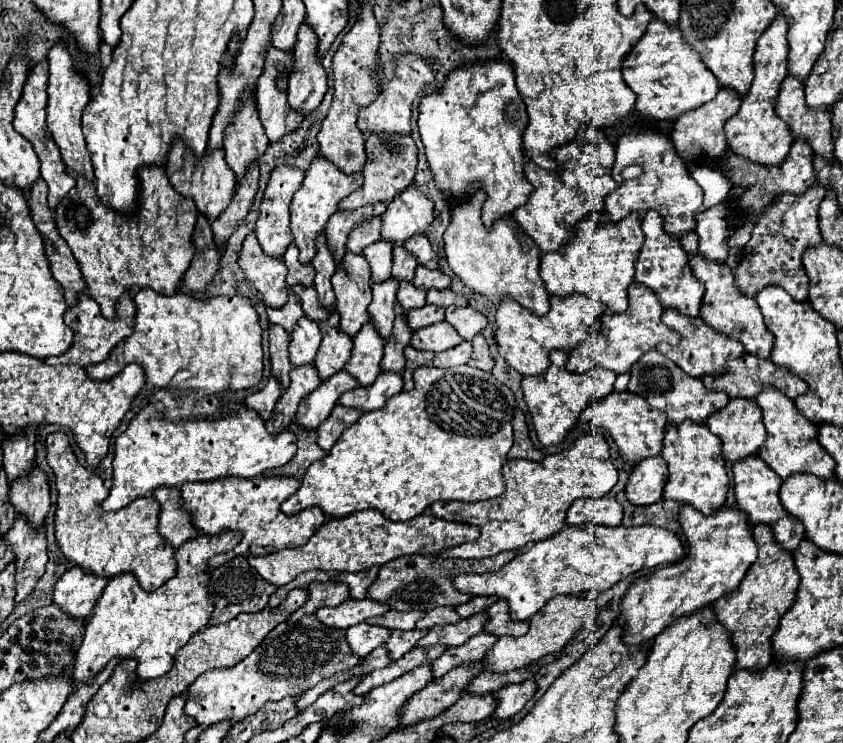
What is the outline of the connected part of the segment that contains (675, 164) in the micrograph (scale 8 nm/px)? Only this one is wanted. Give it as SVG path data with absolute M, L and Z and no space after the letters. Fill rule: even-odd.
M632 130L630 134L620 136L612 178L620 186L606 196L606 214L610 214L610 222L620 222L628 214L644 218L648 210L656 210L664 218L664 232L676 240L696 228L694 216L702 204L702 188L692 180L684 162L674 154L674 144L662 134L652 130ZM630 164L638 164L644 172L634 180L624 180L622 168Z

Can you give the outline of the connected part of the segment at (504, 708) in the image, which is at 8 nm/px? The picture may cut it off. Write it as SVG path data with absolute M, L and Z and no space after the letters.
M526 680L526 682L520 682L520 684L510 684L508 688L498 690L494 694L496 710L490 718L506 720L506 718L514 716L516 712L520 712L524 708L524 704L534 696L534 692L536 692L534 680Z

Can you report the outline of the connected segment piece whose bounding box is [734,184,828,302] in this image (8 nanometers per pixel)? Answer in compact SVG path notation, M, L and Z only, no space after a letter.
M814 184L804 198L782 198L782 202L774 202L774 206L770 206L770 214L754 226L752 238L742 248L738 266L734 268L734 284L746 298L756 298L762 286L786 286L786 292L796 302L804 302L808 298L808 276L802 266L802 254L810 246L822 244L818 206L826 192L826 188Z

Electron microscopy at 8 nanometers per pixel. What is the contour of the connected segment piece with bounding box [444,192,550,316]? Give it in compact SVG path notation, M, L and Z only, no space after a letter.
M476 192L454 206L452 222L444 234L448 266L472 292L486 296L494 306L500 306L504 298L512 298L532 314L544 316L546 310L550 310L550 296L540 278L540 248L518 224L512 222L512 216L500 218L486 230L480 220L484 200L486 194Z

